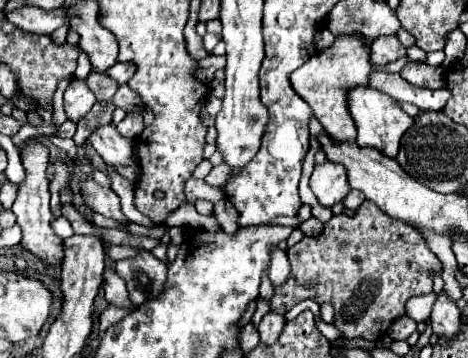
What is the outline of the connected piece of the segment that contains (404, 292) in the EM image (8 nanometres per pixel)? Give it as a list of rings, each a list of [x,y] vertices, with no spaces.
[[[365,200],[351,218],[345,214],[333,216],[329,222],[325,222],[325,230],[321,236],[305,236],[299,244],[287,250],[287,256],[291,262],[291,272],[289,278],[275,288],[275,294],[271,298],[271,310],[277,314],[285,314],[297,302],[307,298],[315,302],[329,302],[335,308],[333,326],[345,340],[377,340],[383,330],[389,330],[395,318],[405,314],[405,302],[411,296],[433,292],[433,276],[443,268],[439,258],[427,248],[425,240],[415,228],[387,216],[369,200]]]

